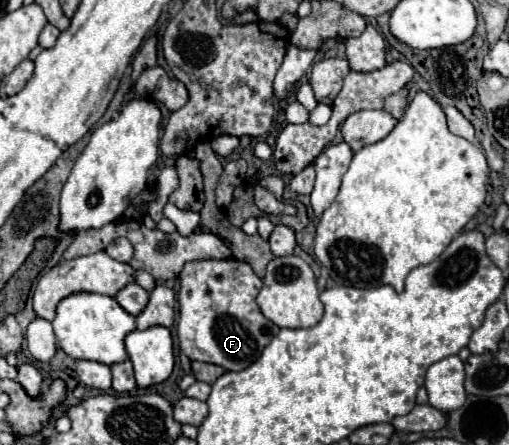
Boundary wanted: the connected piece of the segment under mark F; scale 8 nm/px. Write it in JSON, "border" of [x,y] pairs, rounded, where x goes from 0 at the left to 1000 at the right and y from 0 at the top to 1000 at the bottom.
{"border":[[[462,578],[371,587],[352,613],[352,631],[348,762],[371,807],[473,834],[501,816],[521,775],[548,748],[548,735],[513,703],[501,676],[517,631],[485,587]]]}

